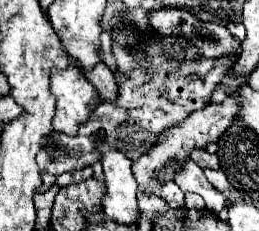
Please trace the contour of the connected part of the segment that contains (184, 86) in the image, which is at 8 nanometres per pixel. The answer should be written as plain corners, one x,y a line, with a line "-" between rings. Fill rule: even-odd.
159,33
133,49
113,45
113,55
119,67
119,73
115,73
119,85
117,101
101,103
93,111
93,119
89,119
89,123
81,123
79,133
75,137
57,133
57,139
61,139
61,143
69,147
69,155
61,155
61,151
37,153
37,165
43,181
39,191
47,191
51,185
55,185
57,175
95,163
99,159
99,151
95,149
97,135
99,139
107,139
109,145
113,143
115,149
121,149
131,161
135,161
155,145
161,131
185,119
195,109
203,109
209,103
215,85
223,79
225,71
235,63
235,59
233,57
205,59
203,55
197,53
193,55
193,61
165,59
165,57
185,57
187,49
189,41
185,41
183,37
165,37
-
193,73
203,75
195,77

